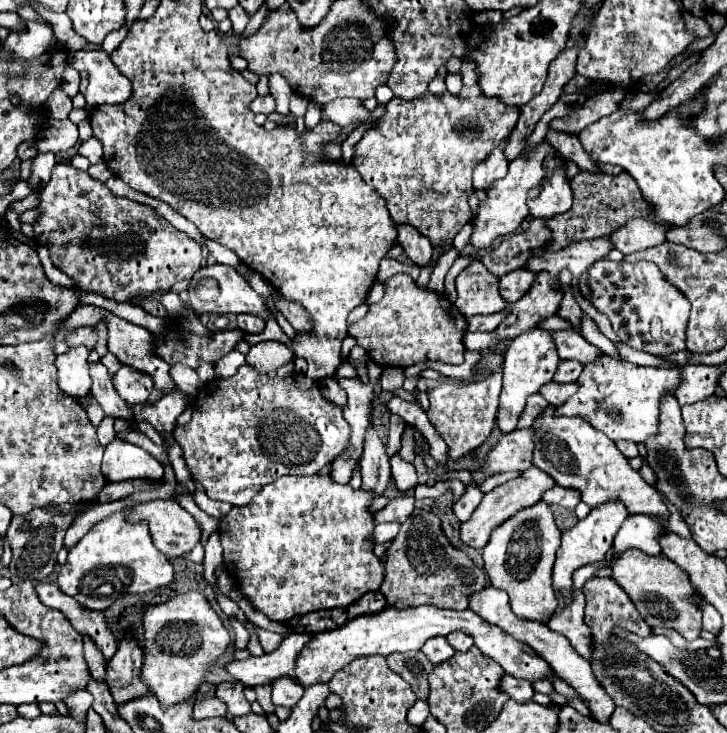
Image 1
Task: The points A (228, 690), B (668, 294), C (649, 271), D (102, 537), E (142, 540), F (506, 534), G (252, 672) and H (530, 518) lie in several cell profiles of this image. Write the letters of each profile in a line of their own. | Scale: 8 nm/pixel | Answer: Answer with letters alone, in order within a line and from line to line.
A
B C
D E
F H
G

